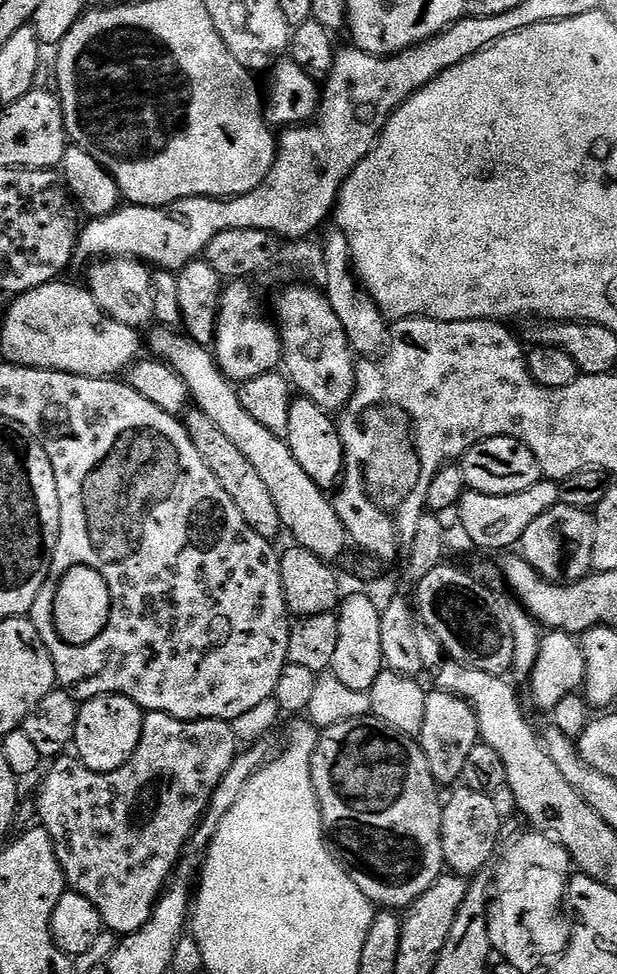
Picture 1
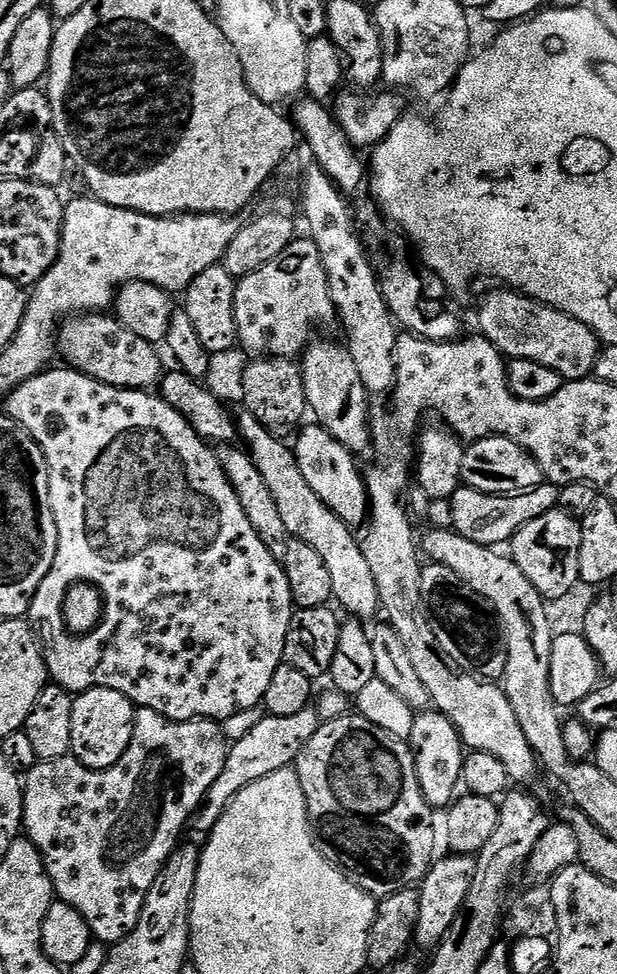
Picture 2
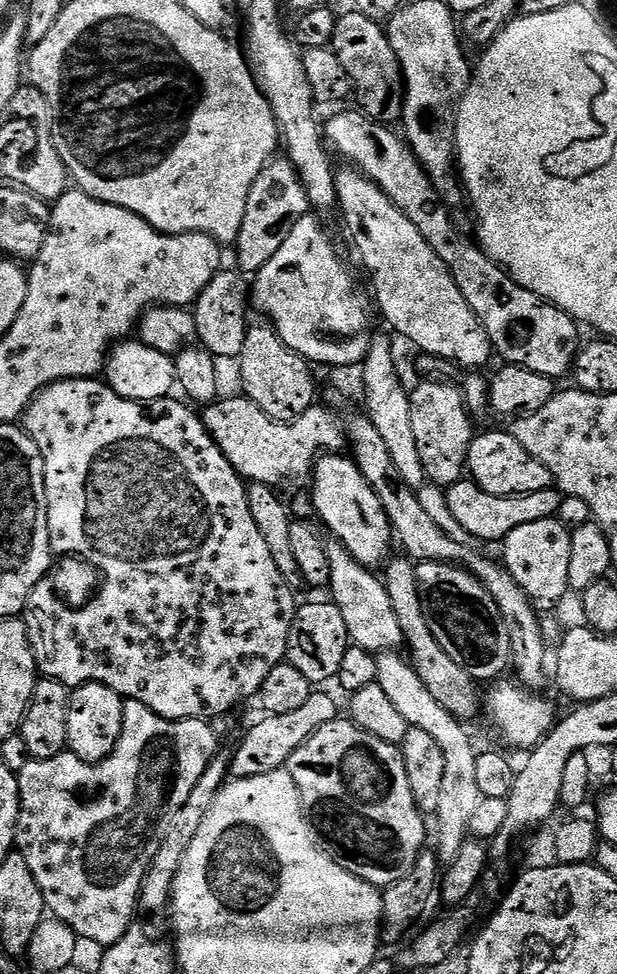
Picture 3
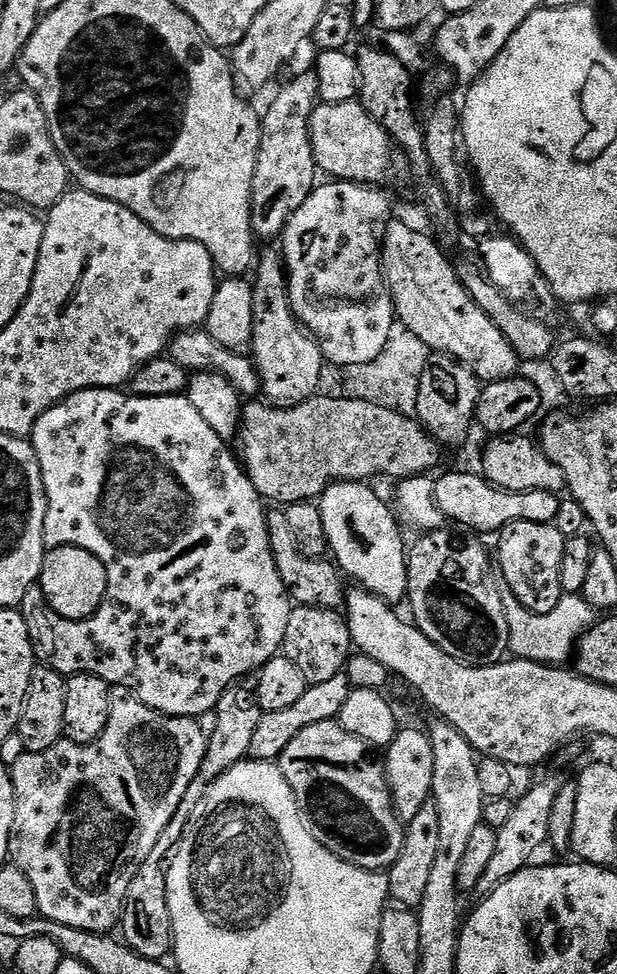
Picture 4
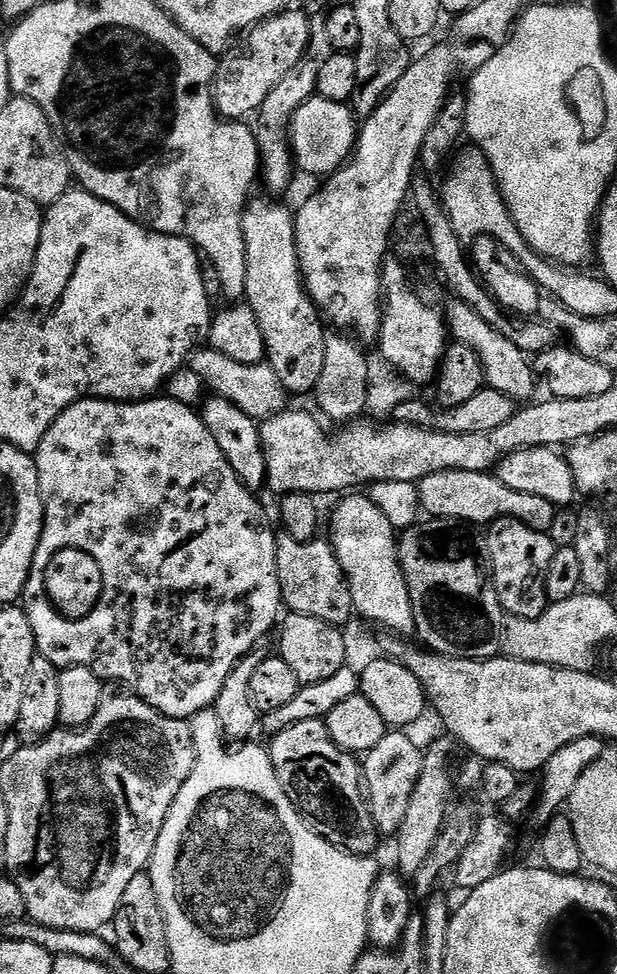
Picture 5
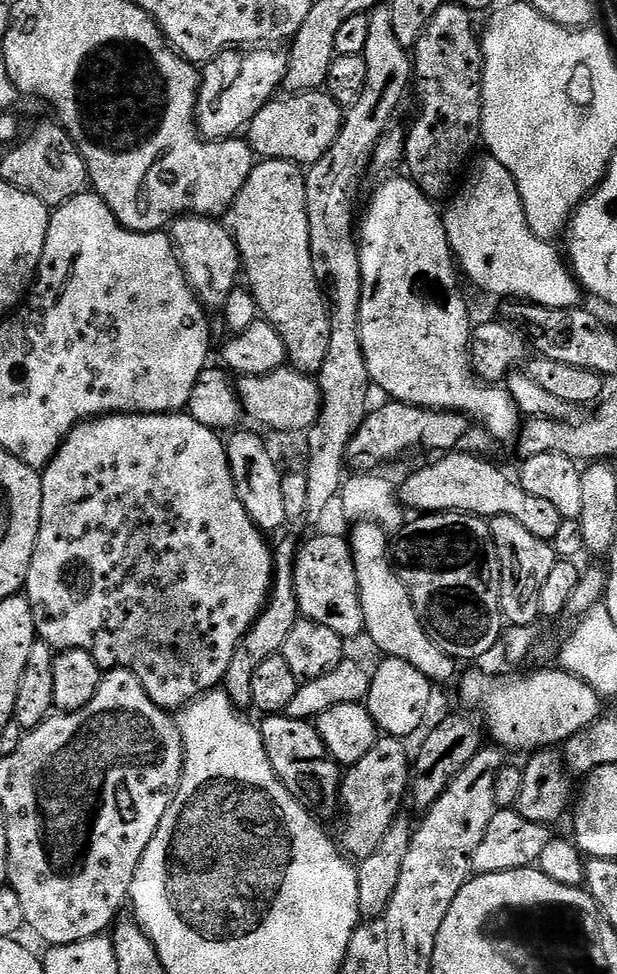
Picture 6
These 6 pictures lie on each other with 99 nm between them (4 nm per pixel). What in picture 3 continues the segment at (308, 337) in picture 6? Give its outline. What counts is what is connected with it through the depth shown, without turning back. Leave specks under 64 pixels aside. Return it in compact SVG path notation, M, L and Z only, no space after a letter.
M268 322L253 323L246 334L246 346L238 357L240 380L244 383L243 395L253 400L267 416L275 420L293 420L317 403L316 380L312 377L313 365L299 356L277 334Z

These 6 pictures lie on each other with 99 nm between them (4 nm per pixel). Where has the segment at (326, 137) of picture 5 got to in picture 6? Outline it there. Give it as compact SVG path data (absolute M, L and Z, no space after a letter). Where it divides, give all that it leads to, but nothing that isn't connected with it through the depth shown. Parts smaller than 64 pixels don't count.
M324 90L297 92L285 95L283 98L285 100L280 100L281 98L269 100L266 106L262 106L262 110L258 110L258 114L254 114L254 118L246 129L248 145L252 147L252 151L257 157L265 160L292 160L295 164L301 166L318 162L322 158L322 154L326 154L326 150L330 150L330 146L334 146L334 142L340 133L342 123L340 103Z

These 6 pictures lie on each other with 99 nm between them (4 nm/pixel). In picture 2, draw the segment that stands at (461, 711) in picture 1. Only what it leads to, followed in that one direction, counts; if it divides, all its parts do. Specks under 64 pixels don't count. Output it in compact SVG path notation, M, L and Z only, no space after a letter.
M421 711L414 722L410 747L414 754L414 766L418 770L418 782L428 805L434 810L451 808L458 796L456 787L459 789L462 784L460 775L466 755L464 740L458 734L454 722L450 722L450 718L441 712Z

